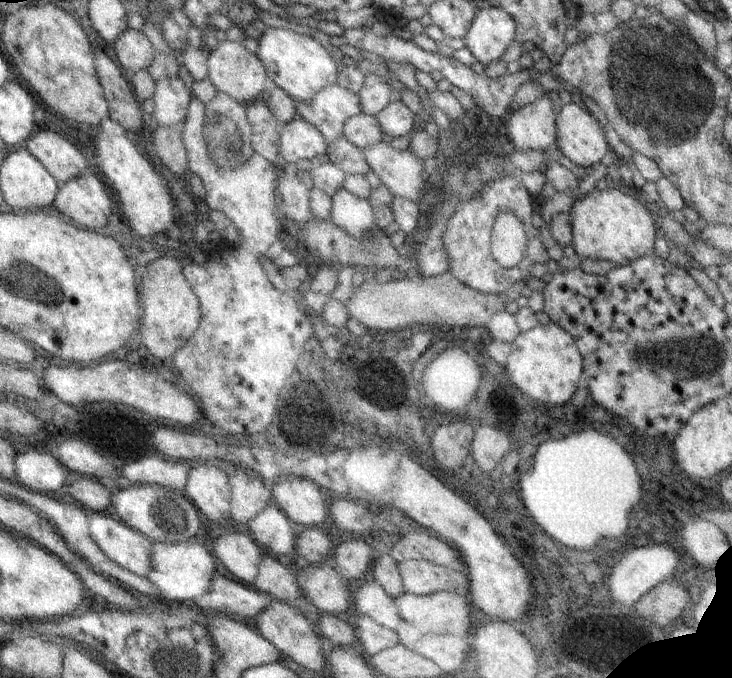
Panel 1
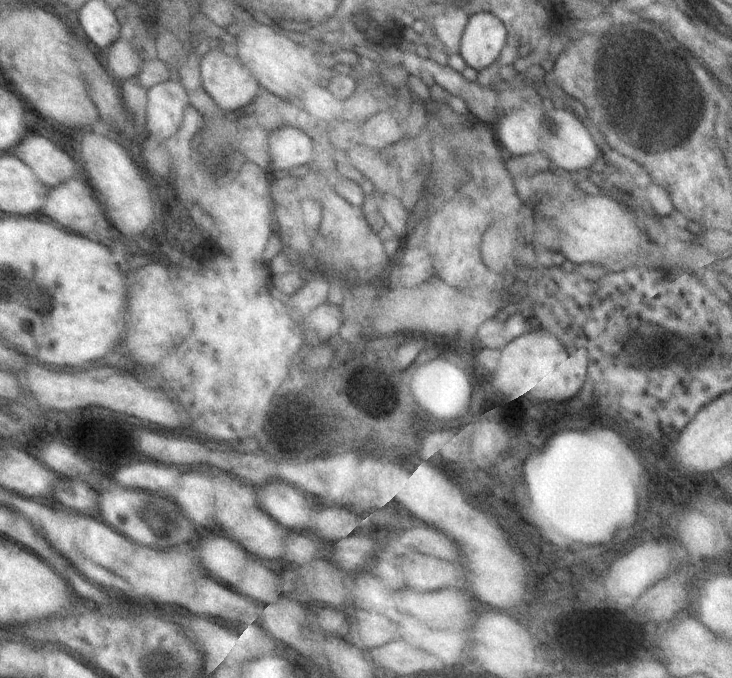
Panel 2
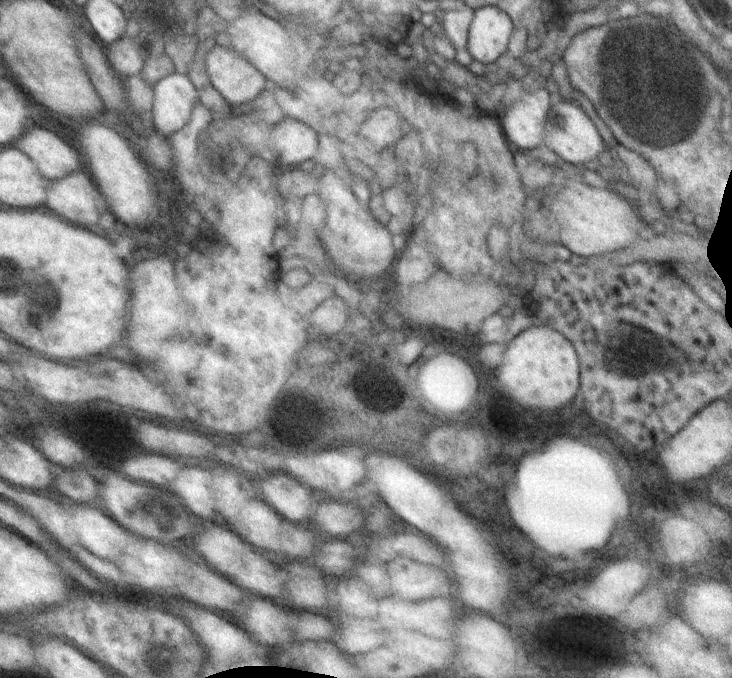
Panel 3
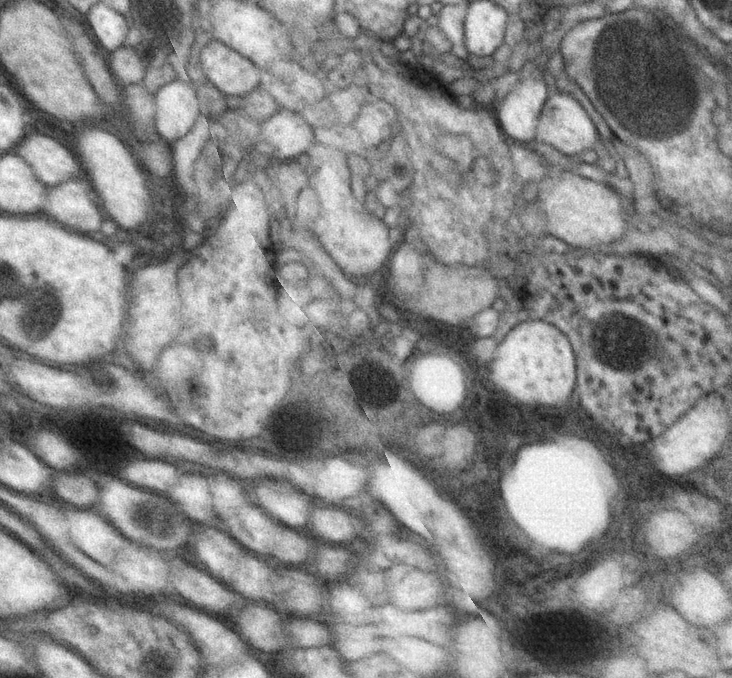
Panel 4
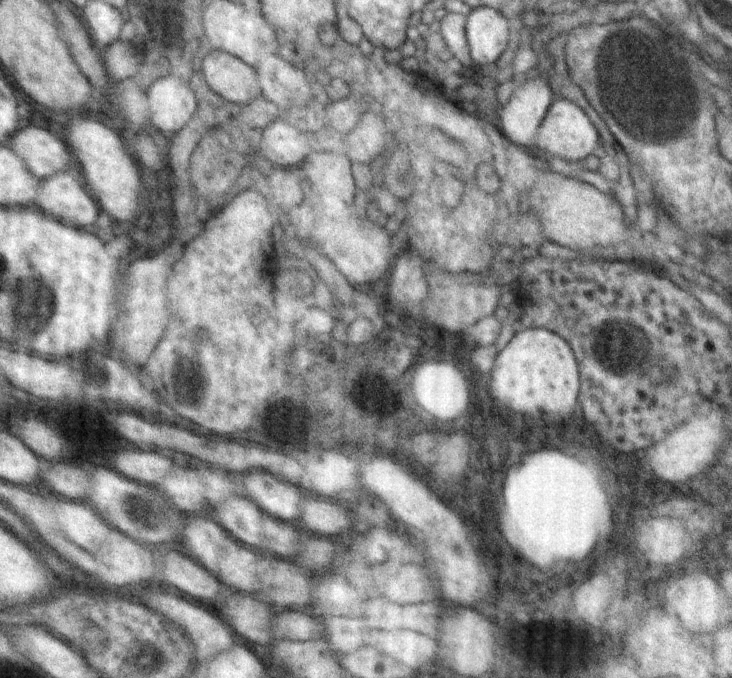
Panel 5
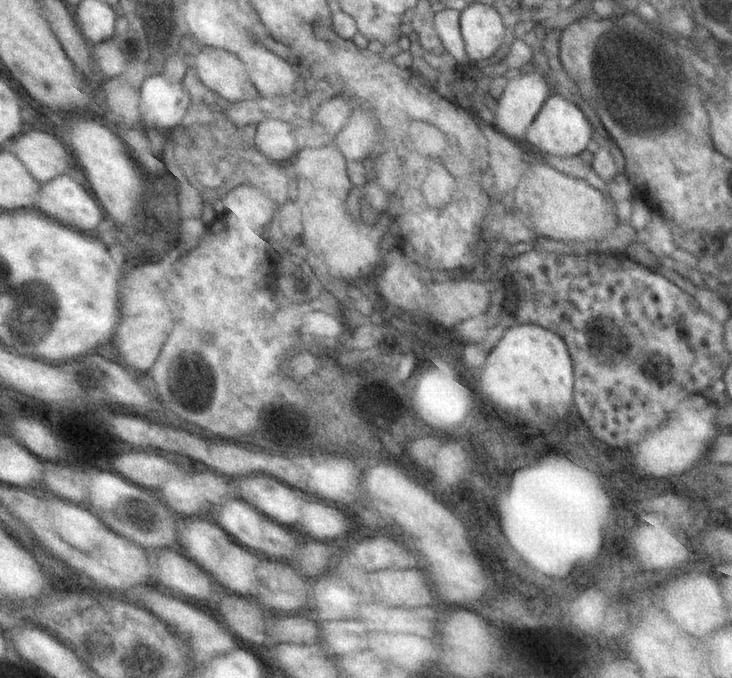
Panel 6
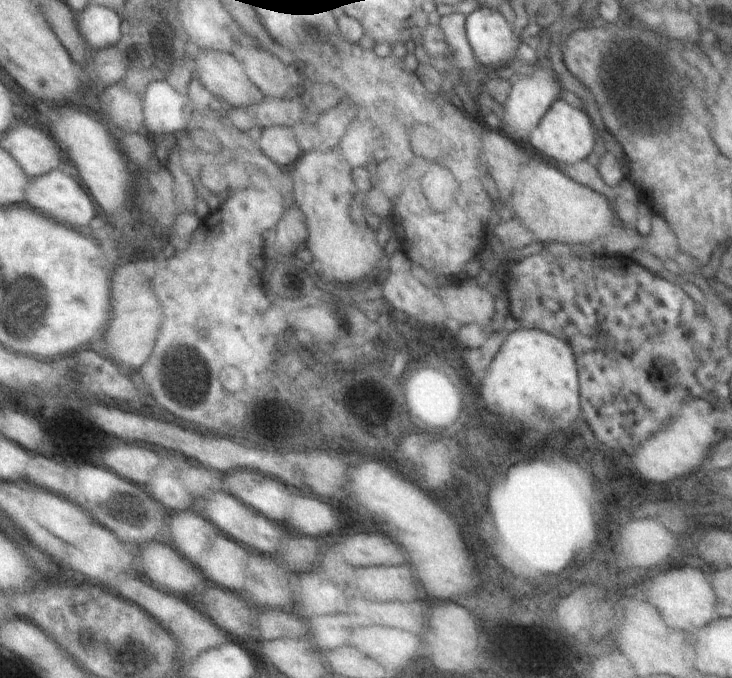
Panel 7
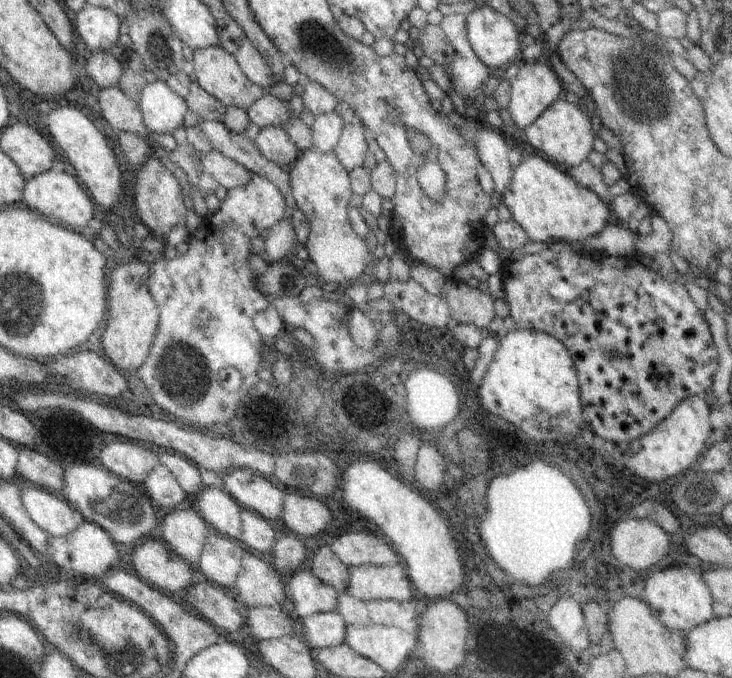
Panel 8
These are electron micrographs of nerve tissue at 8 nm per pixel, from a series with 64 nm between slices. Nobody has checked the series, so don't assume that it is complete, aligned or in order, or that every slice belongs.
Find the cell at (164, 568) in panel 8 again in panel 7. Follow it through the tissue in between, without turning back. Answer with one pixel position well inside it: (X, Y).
(160, 563)

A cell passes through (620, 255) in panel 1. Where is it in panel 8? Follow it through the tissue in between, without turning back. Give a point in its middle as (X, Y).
(547, 204)

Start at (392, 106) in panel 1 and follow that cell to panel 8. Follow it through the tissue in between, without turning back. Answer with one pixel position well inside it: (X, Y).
(351, 150)

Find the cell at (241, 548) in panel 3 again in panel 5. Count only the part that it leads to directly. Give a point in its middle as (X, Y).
(207, 541)

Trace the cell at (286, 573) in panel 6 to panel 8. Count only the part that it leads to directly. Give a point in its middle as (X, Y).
(260, 584)

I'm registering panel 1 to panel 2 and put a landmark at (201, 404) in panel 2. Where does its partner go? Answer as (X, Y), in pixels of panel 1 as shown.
(208, 398)

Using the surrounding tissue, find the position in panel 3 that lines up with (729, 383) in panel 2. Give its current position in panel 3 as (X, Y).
(722, 389)

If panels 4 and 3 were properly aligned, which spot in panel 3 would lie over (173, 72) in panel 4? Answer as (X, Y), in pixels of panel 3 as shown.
(170, 65)

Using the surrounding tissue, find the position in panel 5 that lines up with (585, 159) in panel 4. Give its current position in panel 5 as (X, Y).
(588, 166)

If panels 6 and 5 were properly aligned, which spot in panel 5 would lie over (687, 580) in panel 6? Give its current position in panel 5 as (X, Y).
(681, 576)

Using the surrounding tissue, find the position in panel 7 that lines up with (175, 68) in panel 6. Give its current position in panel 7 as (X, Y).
(181, 72)

